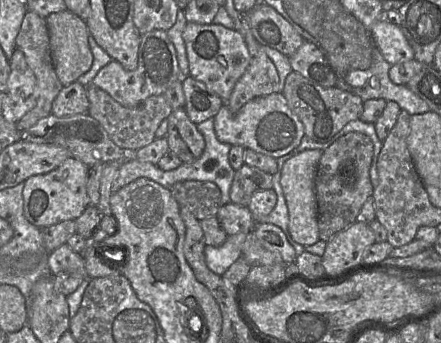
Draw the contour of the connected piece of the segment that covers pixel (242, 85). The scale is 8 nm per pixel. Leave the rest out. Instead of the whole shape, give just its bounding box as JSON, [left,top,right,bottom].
[227,25,279,112]

